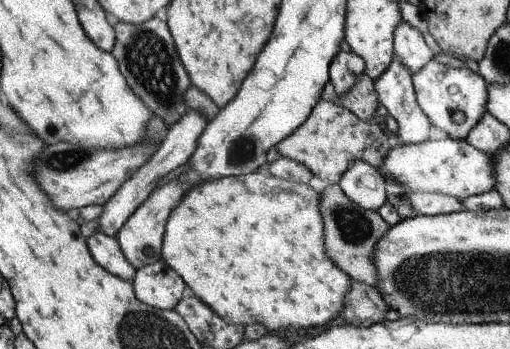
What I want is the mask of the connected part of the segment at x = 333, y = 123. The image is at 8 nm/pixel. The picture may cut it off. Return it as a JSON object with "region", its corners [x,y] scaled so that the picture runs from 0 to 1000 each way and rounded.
{"region":[[[625,281],[598,347],[537,418],[553,453],[567,453],[596,473],[633,524],[661,527],[669,496],[692,458],[714,461],[741,484],[753,444],[767,427],[759,418],[759,395],[739,355],[700,341],[688,318],[657,289]]]}

